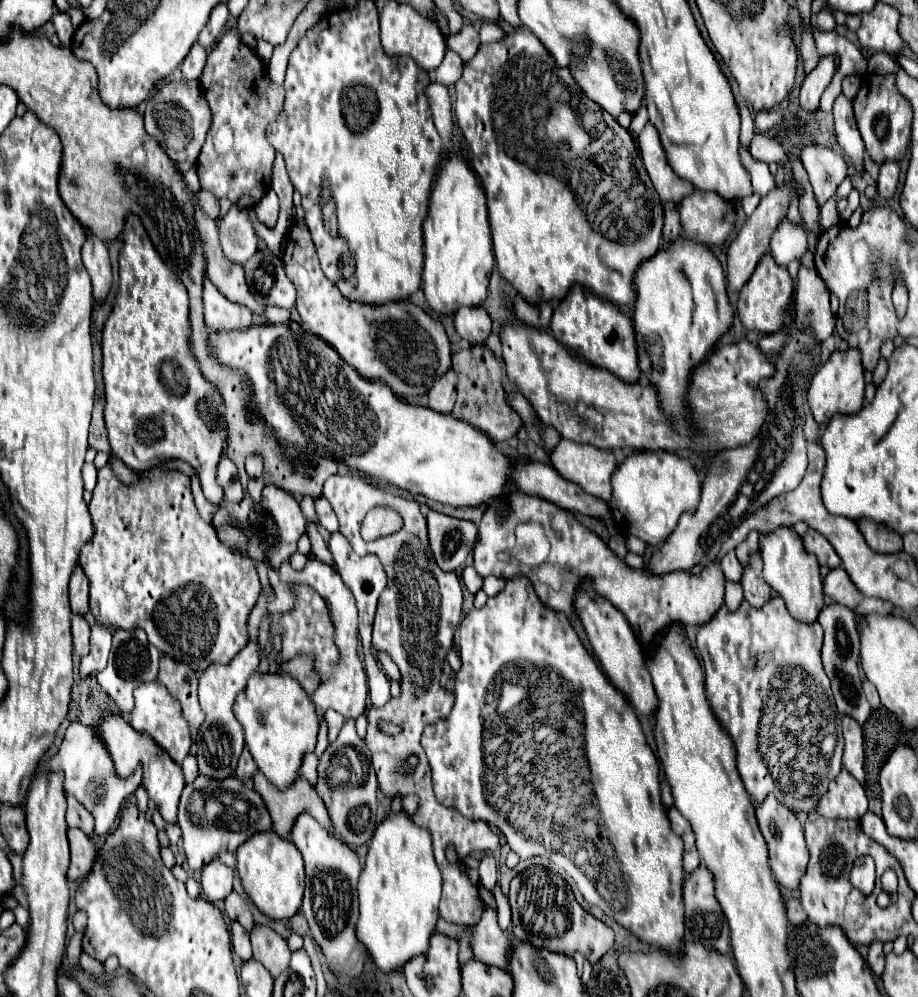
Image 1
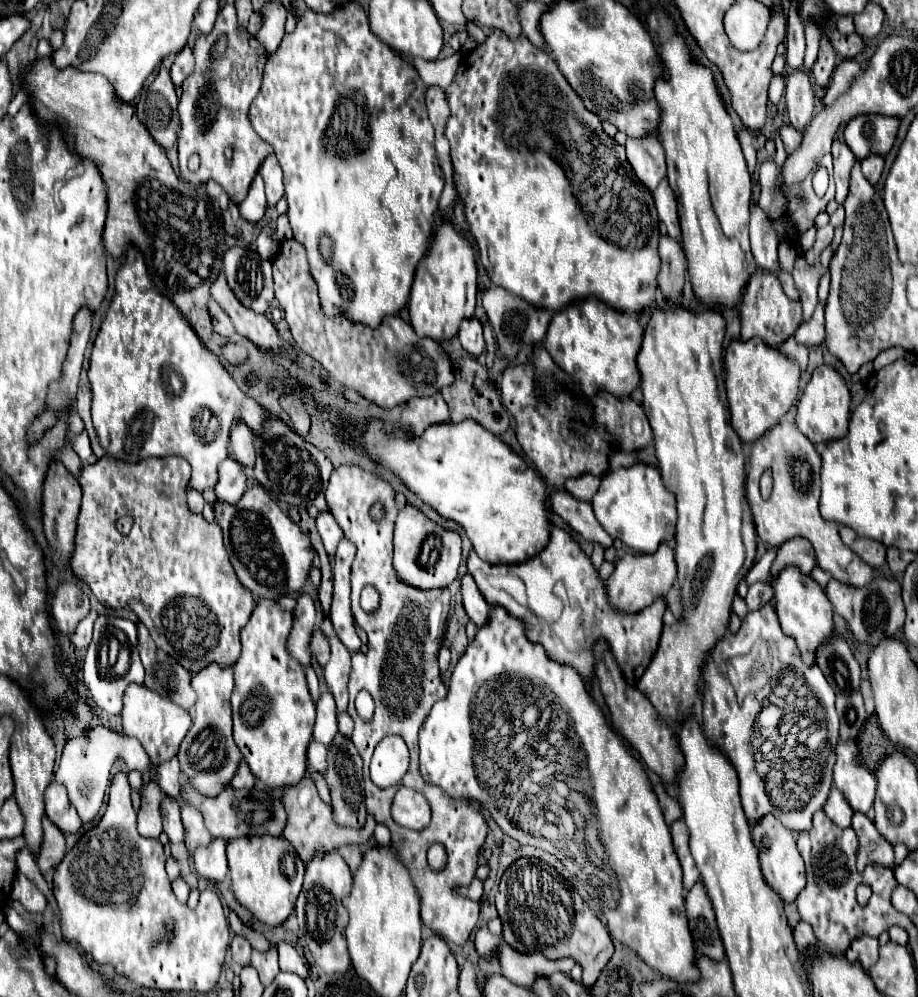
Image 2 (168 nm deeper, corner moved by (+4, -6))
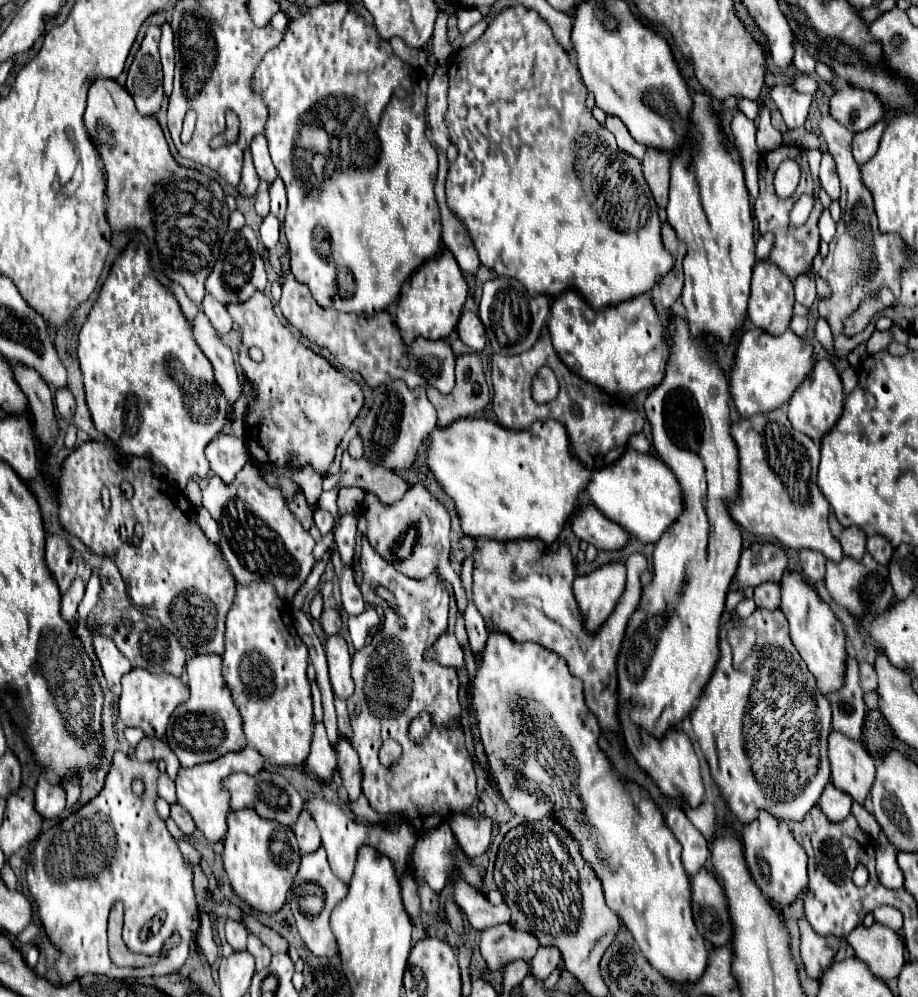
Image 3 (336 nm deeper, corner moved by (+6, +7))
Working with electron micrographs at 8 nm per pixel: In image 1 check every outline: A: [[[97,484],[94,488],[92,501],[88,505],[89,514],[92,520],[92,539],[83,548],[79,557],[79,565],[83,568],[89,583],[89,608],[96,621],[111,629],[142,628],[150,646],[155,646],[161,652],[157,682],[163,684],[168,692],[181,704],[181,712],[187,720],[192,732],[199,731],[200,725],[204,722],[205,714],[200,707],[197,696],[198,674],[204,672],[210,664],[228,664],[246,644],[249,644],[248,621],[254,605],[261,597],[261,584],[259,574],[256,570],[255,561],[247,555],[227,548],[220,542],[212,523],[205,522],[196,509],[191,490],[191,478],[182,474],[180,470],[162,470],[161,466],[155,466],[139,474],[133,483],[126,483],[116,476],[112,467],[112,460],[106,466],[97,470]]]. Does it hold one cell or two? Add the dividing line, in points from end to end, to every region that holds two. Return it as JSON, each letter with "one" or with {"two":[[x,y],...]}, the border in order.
{"A":{"two":[[161,655],[170,655],[198,673]]}}

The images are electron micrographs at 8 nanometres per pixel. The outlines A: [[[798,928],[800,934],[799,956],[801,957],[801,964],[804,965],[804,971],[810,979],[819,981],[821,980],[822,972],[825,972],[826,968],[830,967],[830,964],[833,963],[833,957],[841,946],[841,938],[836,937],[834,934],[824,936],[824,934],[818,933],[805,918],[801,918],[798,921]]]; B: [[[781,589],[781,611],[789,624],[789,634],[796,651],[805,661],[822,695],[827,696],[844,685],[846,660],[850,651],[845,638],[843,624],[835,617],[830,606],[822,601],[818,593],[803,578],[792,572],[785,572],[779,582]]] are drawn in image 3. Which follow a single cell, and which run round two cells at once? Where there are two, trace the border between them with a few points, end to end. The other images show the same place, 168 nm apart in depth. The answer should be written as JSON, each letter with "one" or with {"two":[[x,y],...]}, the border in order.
{"A":"one","B":"one"}

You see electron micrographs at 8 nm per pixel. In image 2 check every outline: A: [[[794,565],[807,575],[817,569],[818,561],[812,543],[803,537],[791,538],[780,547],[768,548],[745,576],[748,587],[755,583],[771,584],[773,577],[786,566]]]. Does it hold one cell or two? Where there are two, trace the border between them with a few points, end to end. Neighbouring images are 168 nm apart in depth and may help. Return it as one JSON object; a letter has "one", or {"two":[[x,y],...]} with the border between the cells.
{"A":{"two":[[779,547],[770,565],[772,577]]}}

